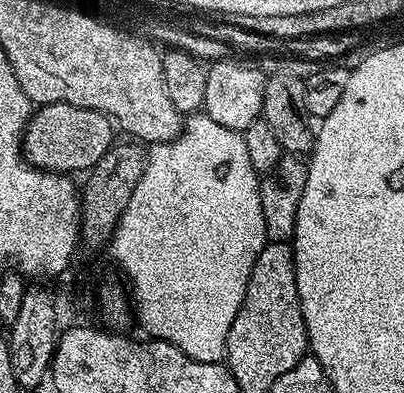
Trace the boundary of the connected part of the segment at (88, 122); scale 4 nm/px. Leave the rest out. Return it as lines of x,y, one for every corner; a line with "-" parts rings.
60,101
40,105
32,112
27,130
23,133
23,155
34,169
64,175
82,174
92,169
97,159
101,159
101,155
111,149
116,140
115,133
117,129
112,118
101,111

